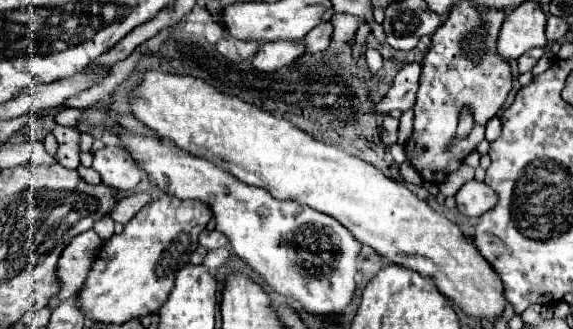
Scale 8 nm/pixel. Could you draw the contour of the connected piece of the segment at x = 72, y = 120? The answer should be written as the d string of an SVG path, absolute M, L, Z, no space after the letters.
M62 109L60 113L54 115L54 121L58 125L64 125L64 127L76 127L78 123L78 117L82 115L84 111L78 111L78 109Z

